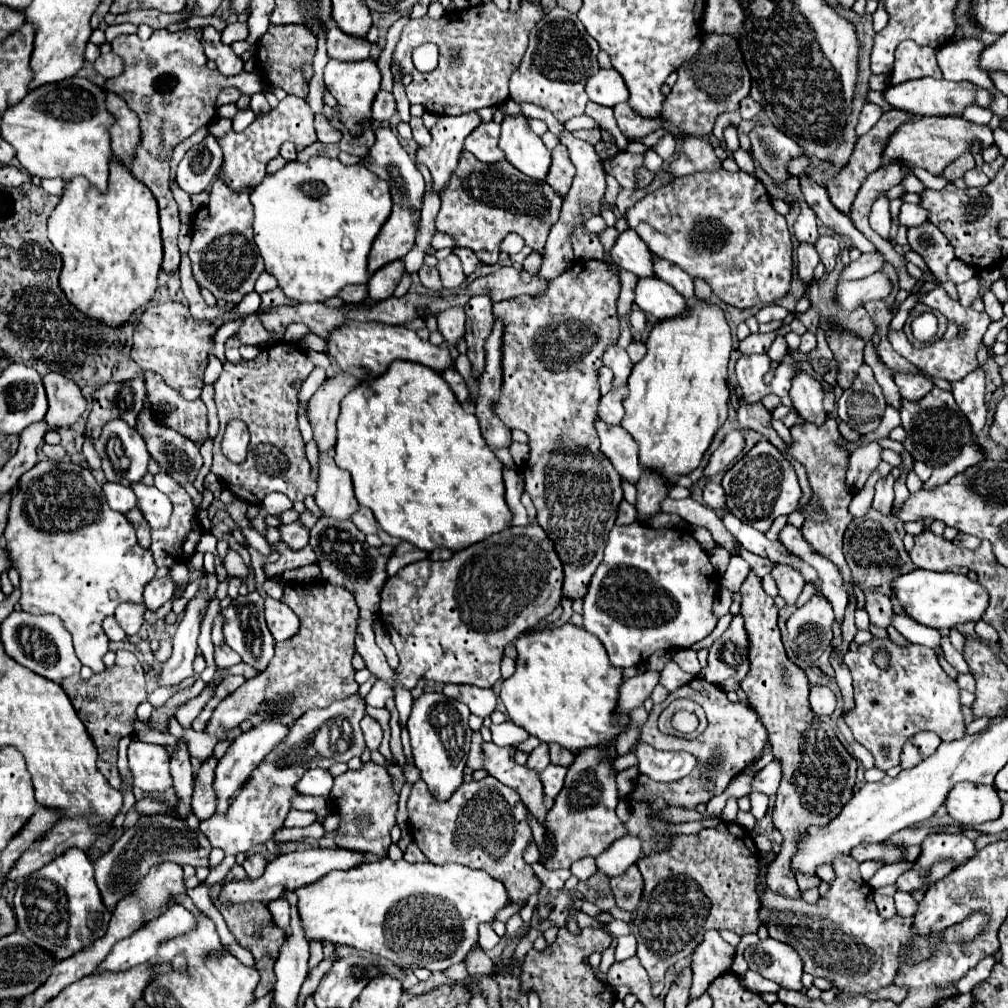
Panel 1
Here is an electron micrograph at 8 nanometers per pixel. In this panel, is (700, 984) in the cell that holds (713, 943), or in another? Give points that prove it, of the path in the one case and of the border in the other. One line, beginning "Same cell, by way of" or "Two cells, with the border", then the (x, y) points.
Same cell, by way of (721, 957)

